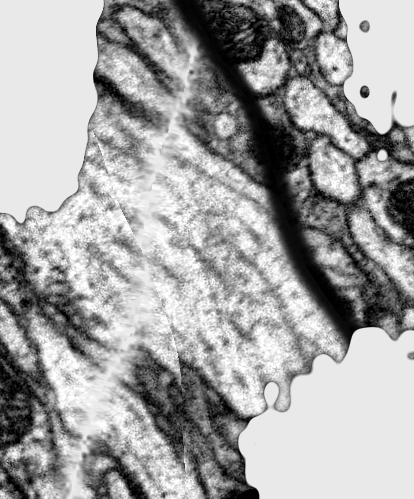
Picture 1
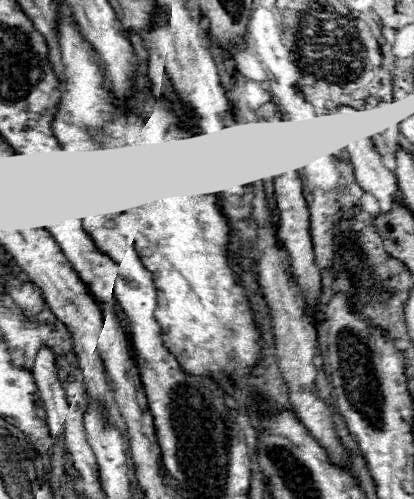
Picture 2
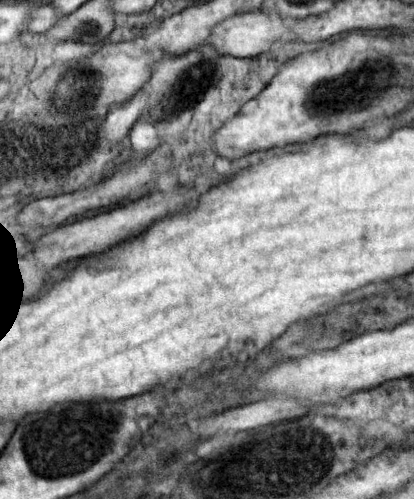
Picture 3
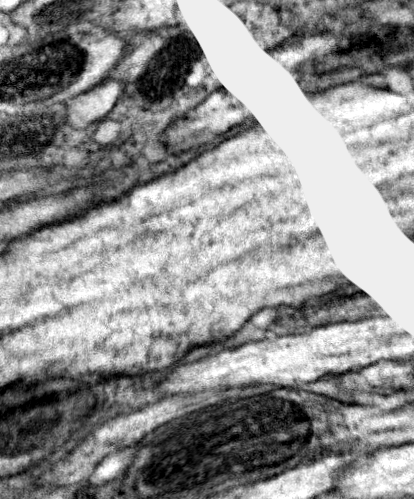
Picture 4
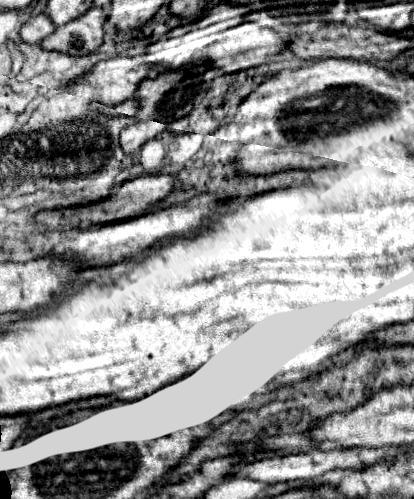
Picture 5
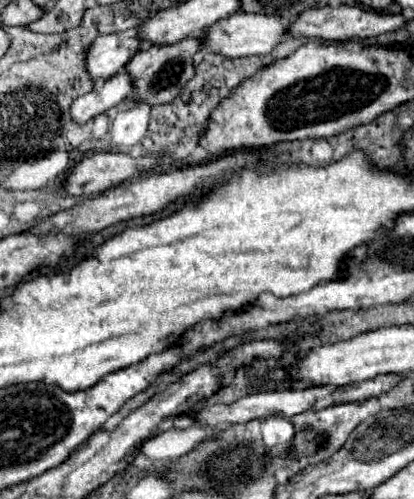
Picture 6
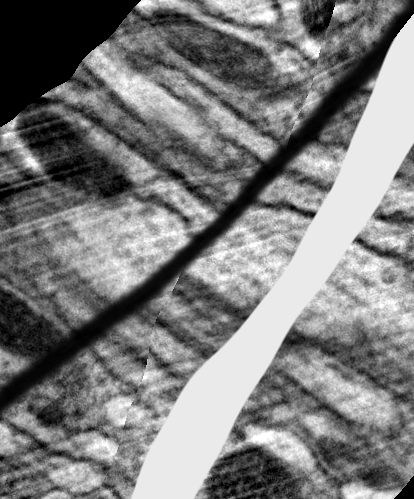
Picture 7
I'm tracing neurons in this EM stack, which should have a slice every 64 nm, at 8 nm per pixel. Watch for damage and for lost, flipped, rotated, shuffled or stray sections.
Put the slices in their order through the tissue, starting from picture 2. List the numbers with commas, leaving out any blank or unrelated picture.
2, 7, 6, 5, 3, 1, 4

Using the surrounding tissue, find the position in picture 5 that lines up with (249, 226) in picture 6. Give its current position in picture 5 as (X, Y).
(311, 237)

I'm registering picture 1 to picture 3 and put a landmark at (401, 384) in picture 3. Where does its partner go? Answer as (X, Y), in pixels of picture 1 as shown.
(106, 458)

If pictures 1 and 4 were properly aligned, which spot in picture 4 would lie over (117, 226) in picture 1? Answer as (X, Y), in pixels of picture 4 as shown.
(148, 265)

